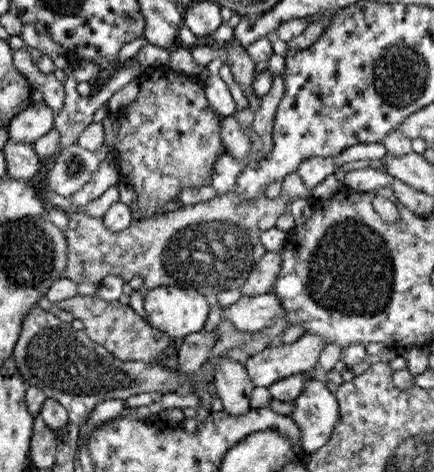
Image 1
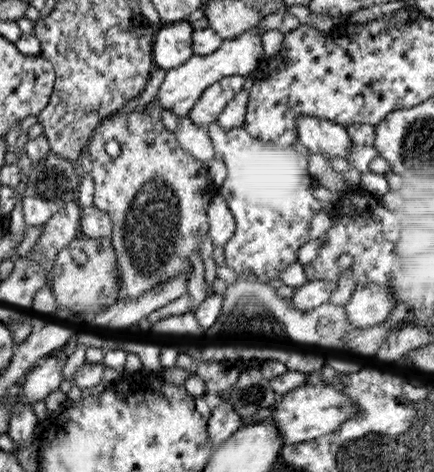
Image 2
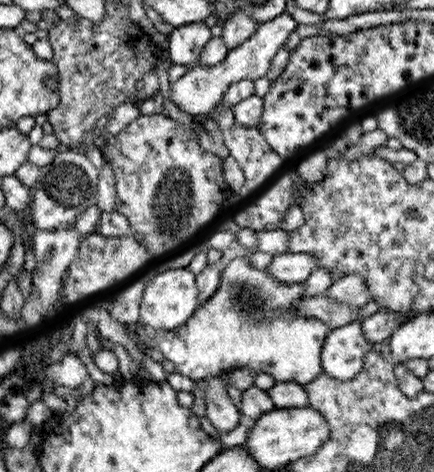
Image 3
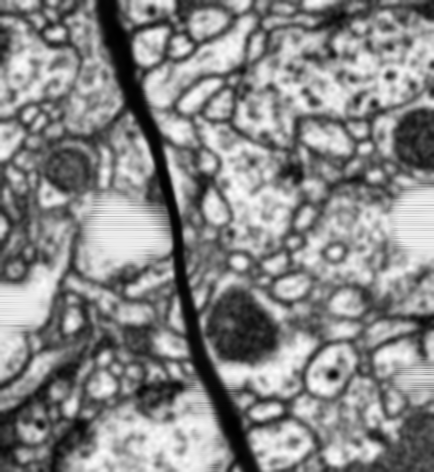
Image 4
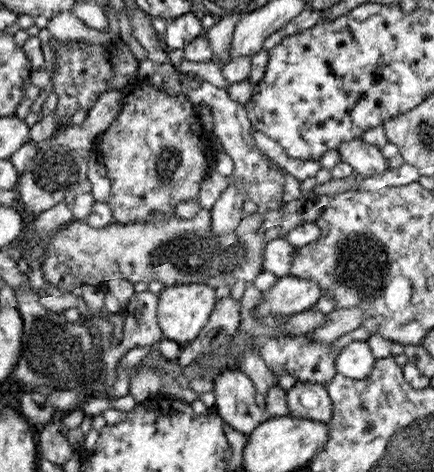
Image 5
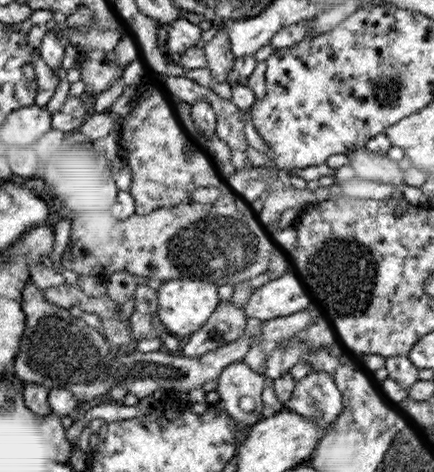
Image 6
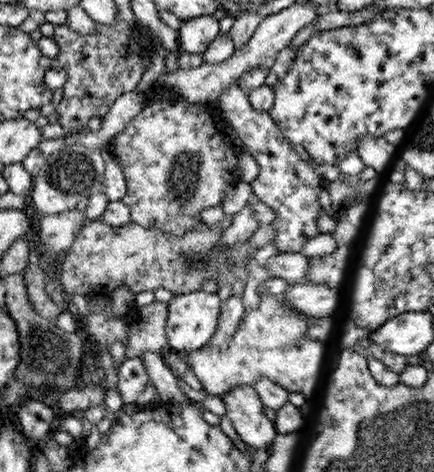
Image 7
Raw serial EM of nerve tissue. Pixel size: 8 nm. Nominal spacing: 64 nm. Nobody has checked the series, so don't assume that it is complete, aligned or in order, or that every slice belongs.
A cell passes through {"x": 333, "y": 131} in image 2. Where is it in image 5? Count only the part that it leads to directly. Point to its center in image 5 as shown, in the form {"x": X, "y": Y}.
{"x": 365, "y": 160}

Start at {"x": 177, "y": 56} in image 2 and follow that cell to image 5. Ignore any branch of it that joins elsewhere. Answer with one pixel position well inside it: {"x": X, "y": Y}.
{"x": 183, "y": 30}

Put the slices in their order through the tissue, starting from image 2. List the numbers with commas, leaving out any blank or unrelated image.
2, 4, 3, 7, 5, 6, 1

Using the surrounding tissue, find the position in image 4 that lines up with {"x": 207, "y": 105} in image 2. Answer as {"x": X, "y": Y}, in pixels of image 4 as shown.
{"x": 187, "y": 103}

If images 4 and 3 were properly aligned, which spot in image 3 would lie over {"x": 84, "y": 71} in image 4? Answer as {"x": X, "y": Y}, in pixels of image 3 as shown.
{"x": 67, "y": 87}

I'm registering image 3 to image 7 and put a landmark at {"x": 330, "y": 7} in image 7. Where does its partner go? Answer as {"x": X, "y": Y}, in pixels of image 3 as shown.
{"x": 321, "y": 15}

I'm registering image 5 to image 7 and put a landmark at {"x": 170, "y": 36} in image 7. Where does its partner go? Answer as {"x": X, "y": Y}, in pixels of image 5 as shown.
{"x": 149, "y": 35}

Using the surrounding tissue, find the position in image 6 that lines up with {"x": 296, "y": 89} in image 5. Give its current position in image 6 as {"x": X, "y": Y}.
{"x": 293, "y": 94}

